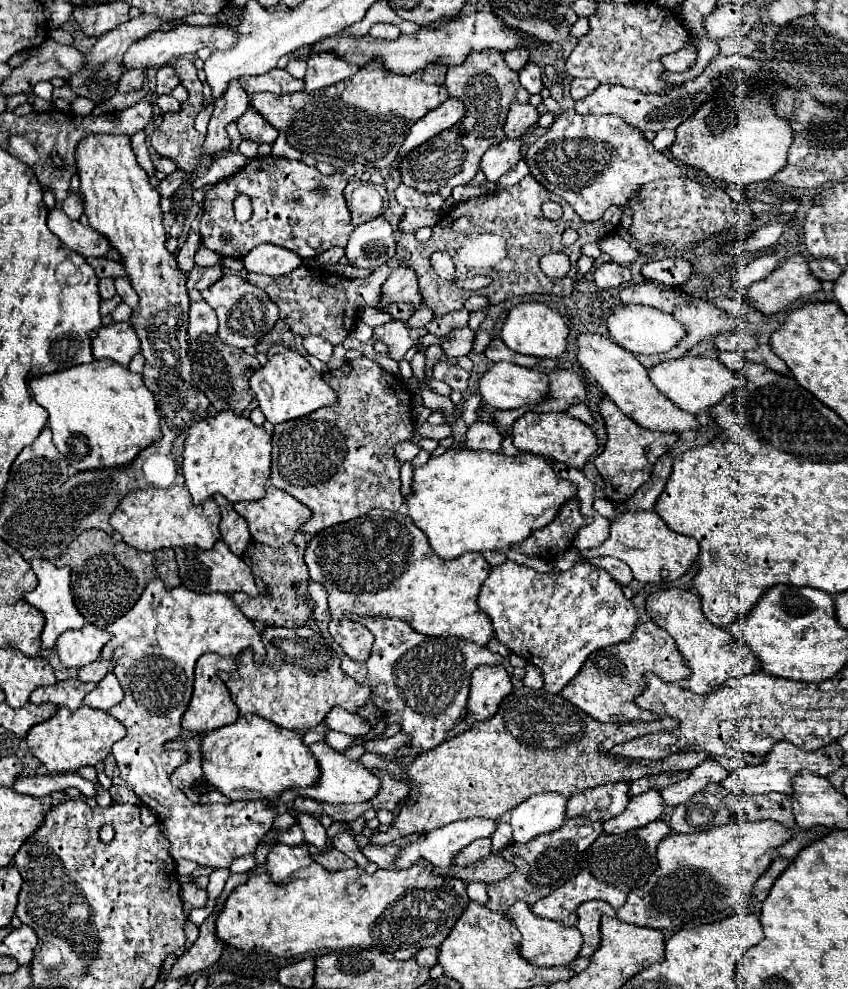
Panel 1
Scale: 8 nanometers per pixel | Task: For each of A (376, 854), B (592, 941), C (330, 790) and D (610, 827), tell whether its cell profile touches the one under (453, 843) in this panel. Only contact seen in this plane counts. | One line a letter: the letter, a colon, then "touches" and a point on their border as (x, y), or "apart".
A: touches (402, 848)
B: apart
C: apart
D: apart

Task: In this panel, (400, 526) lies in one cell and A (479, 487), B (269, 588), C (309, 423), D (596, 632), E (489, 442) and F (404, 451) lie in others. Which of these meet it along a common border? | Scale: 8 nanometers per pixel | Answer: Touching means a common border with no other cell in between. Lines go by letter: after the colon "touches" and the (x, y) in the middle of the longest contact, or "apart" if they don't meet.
A: touches (430, 546)
B: touches (307, 570)
C: touches (354, 518)
D: touches (478, 606)
E: apart
F: apart

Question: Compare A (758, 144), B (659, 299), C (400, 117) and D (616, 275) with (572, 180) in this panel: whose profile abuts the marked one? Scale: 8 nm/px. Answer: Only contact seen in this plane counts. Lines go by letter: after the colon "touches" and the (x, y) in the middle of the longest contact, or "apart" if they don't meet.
A: touches (689, 166)
B: apart
C: apart
D: apart

